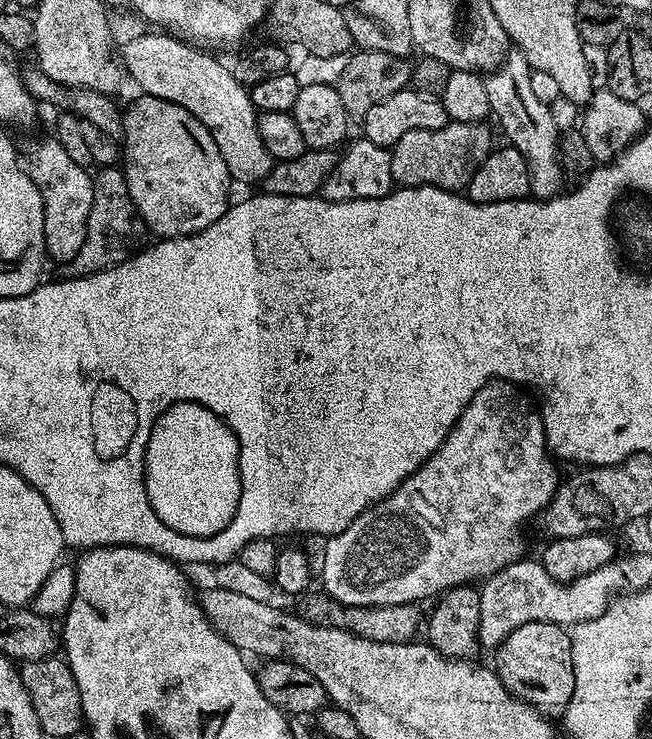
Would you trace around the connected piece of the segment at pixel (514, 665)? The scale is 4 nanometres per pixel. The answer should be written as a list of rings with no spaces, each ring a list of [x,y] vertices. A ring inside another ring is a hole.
[[[530,622],[526,626],[518,626],[518,630],[514,630],[514,634],[510,634],[510,638],[506,638],[506,642],[502,642],[499,648],[495,649],[494,656],[494,671],[512,696],[517,696],[546,717],[563,717],[574,692],[575,674],[574,664],[571,662],[571,638],[561,625]]]

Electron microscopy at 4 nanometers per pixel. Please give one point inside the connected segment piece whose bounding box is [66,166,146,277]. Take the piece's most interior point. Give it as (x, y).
(113, 228)

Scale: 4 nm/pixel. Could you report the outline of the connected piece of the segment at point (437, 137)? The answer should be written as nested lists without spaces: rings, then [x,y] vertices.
[[[449,122],[441,129],[414,129],[398,138],[390,148],[392,179],[399,187],[434,186],[447,192],[467,189],[475,172],[493,151],[492,132],[487,123],[458,124]]]

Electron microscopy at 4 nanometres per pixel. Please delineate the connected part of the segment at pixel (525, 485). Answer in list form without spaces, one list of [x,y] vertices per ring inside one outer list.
[[[511,382],[487,384],[462,410],[460,428],[456,428],[456,432],[452,432],[452,440],[448,440],[448,444],[441,440],[438,446],[440,456],[436,456],[436,460],[432,460],[432,464],[428,464],[428,468],[424,468],[424,472],[420,472],[420,476],[412,476],[412,480],[408,480],[408,484],[398,485],[385,500],[373,504],[358,518],[354,518],[354,522],[350,522],[350,526],[346,526],[346,530],[337,534],[340,540],[337,540],[335,536],[328,537],[326,566],[322,573],[324,588],[328,591],[325,592],[327,599],[345,608],[381,608],[395,604],[416,604],[421,602],[420,600],[426,599],[427,596],[436,598],[449,588],[468,586],[476,582],[472,580],[483,581],[485,578],[493,576],[499,568],[504,568],[507,564],[512,564],[525,555],[524,540],[520,537],[520,531],[523,530],[527,520],[535,521],[552,501],[556,487],[562,482],[562,475],[560,476],[559,470],[556,469],[557,461],[548,450],[543,415],[538,411],[537,405],[535,408],[523,394],[525,395],[517,385]]]

